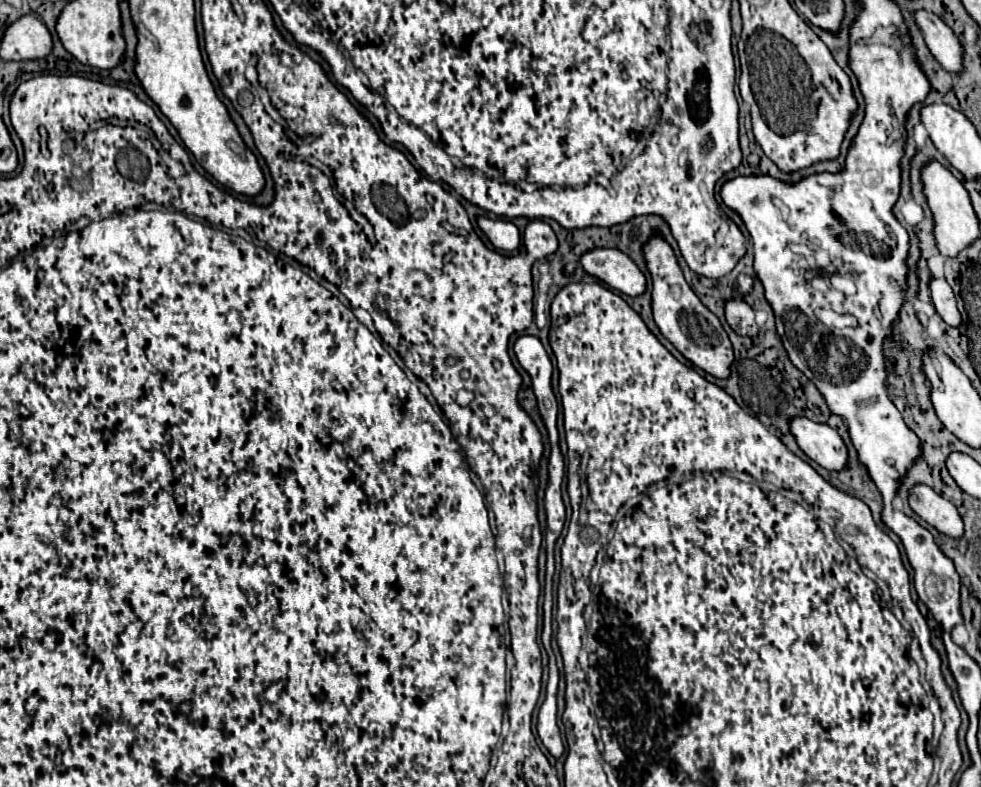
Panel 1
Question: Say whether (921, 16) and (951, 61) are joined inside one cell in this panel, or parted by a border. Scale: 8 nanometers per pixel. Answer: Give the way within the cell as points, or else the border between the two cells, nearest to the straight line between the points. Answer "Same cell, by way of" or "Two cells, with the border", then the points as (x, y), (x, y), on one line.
Same cell, by way of (932, 39)

